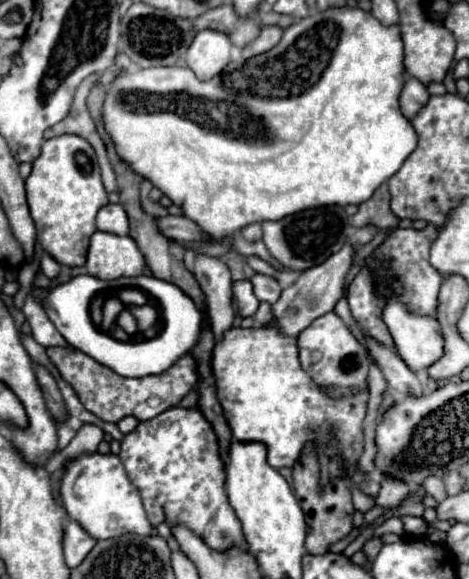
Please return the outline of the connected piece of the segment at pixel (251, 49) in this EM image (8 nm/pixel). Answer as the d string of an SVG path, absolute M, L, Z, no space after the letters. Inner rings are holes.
M264 26L260 36L242 50L242 58L248 60L250 56L258 56L262 52L268 52L270 48L274 48L280 42L280 38L282 38L282 30L280 28L276 28L276 26Z

